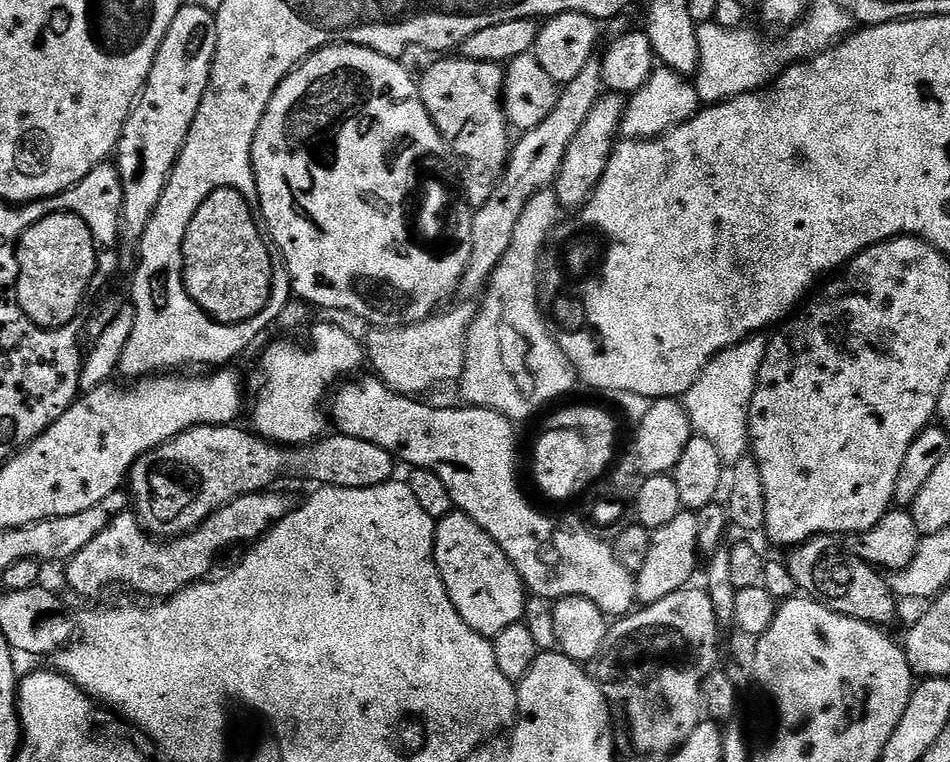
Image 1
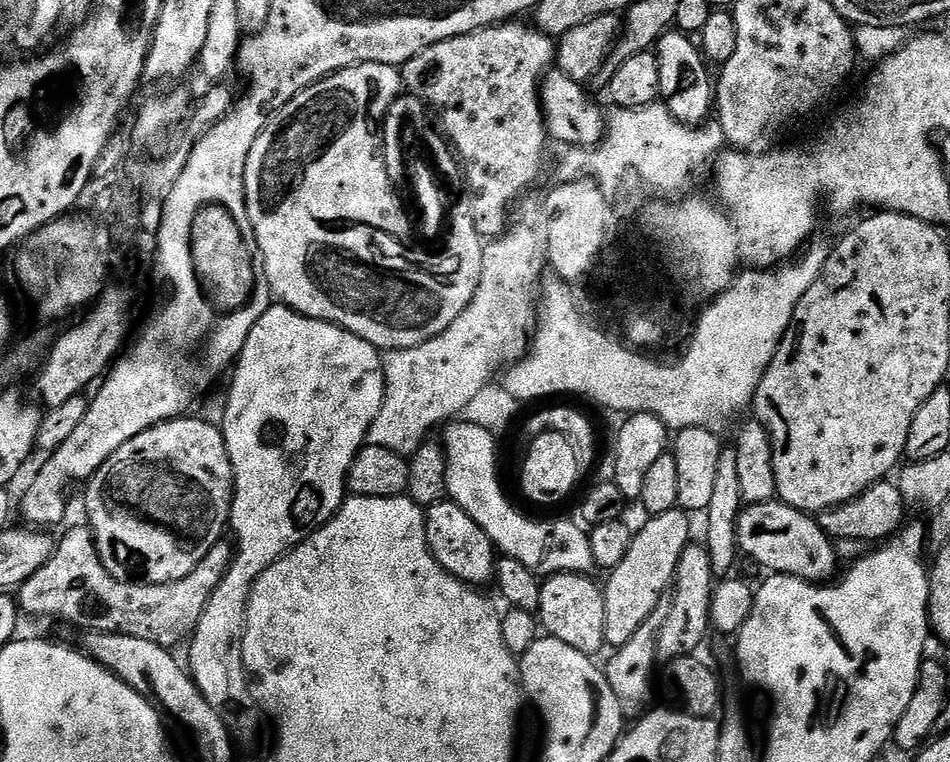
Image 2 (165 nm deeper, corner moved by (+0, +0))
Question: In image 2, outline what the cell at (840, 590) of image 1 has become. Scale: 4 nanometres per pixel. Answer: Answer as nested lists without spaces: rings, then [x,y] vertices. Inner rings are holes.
[[[779,499],[747,505],[738,518],[736,542],[743,555],[745,552],[754,563],[769,568],[767,571],[772,574],[793,576],[818,585],[837,575],[833,539],[822,531],[819,519],[807,512],[799,512],[789,504],[781,504]]]

